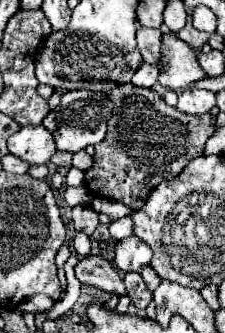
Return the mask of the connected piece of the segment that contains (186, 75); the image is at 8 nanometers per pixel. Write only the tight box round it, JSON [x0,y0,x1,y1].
[158,31,206,91]

